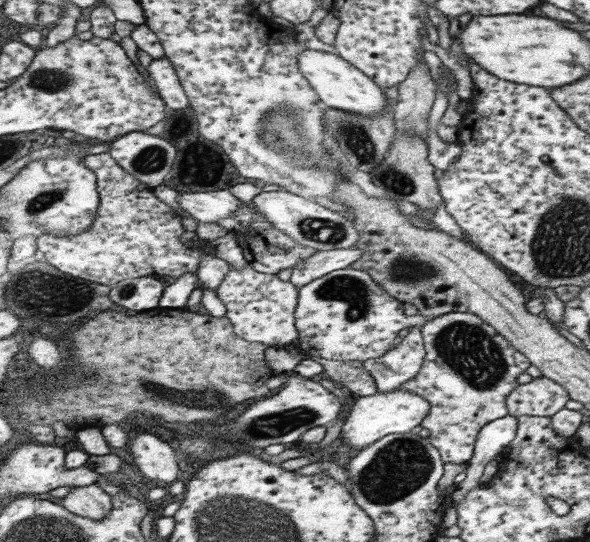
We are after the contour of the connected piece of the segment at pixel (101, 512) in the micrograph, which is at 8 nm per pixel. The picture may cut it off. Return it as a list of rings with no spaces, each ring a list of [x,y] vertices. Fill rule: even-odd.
[[[96,484],[74,487],[61,498],[61,503],[69,511],[91,519],[105,519],[113,511],[113,496]]]

